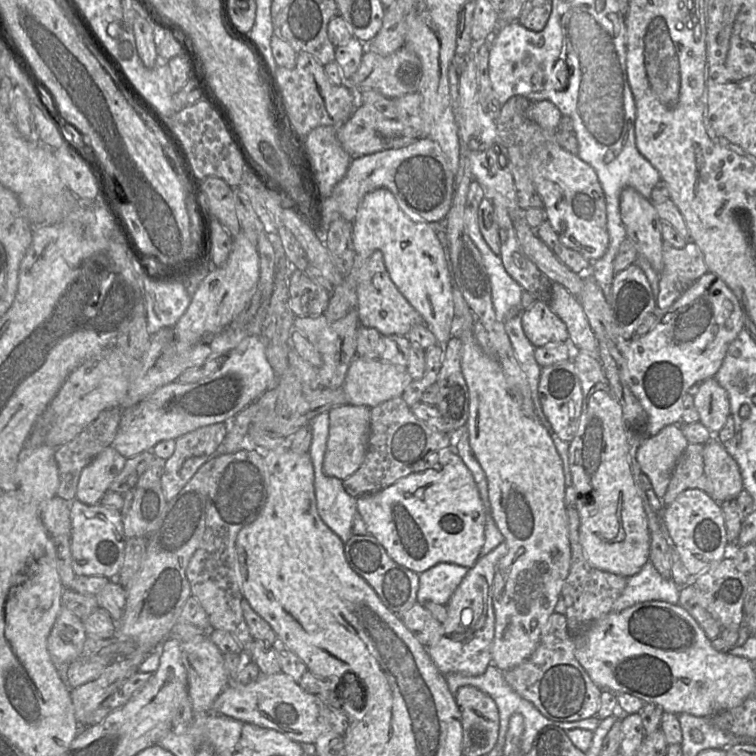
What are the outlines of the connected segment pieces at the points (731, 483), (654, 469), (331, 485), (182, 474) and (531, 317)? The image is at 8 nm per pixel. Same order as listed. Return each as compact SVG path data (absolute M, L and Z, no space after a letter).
M716 438L704 444L705 472L710 482L710 493L715 501L735 499L744 490L739 466Z
M679 424L664 427L658 434L649 436L638 448L636 460L641 471L649 478L656 496L663 498L674 467L689 441Z
M321 468L314 469L314 489L317 511L322 521L345 543L354 534L352 527L357 514L357 498L350 496L343 487L343 480L329 477Z
M227 423L211 424L198 428L175 440L174 453L170 458L165 460L164 472L161 476L162 490L168 501L173 499L199 468L210 460L226 436L227 426Z
M537 301L523 312L522 328L536 348L560 344L569 338L565 323L551 310L547 301Z

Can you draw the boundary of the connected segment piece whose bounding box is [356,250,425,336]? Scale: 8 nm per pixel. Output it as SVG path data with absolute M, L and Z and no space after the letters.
M379 250L373 252L360 269L356 295L359 325L374 328L383 336L405 336L414 326L425 323L421 315L391 281L385 267L383 253Z

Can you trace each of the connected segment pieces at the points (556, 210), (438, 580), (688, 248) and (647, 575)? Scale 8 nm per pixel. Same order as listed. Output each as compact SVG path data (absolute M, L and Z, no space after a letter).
M556 142L535 149L530 158L530 175L543 201L547 221L567 248L594 262L609 245L606 198L595 170L577 154L564 150Z
M439 563L419 574L417 603L432 601L446 605L469 568L453 563Z
M689 241L682 248L663 245L663 269L659 273L659 291L656 296L656 310L671 306L696 280L708 272L703 253L695 242Z
M650 561L637 574L626 578L626 587L613 603L611 612L620 612L639 602L650 600L672 604L679 601L681 587L663 577Z

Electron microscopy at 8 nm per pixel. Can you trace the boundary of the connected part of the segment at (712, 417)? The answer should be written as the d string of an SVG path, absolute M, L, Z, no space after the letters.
M715 378L707 379L693 390L694 406L699 413L699 422L713 434L718 433L730 415L727 391Z

